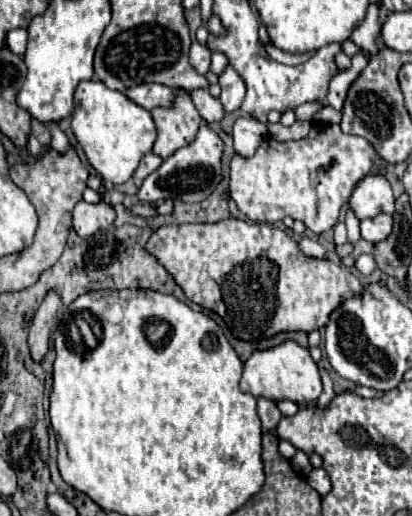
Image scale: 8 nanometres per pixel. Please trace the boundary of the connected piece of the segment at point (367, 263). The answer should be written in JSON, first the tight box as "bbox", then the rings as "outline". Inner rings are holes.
{"bbox":[354,253,376,275],"outline":[[[362,253],[362,255],[358,255],[358,259],[356,259],[354,265],[358,267],[360,273],[370,275],[374,271],[374,267],[376,267],[376,261],[374,261],[374,257],[370,253]]]}

